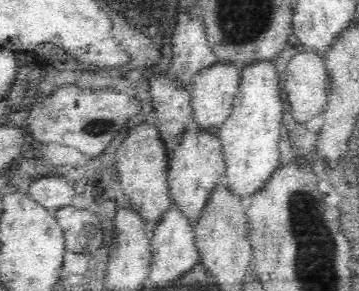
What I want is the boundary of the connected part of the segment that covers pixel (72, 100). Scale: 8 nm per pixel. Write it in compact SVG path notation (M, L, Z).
M68 84L66 86L60 86L50 96L31 106L25 128L29 131L31 140L36 139L40 144L46 144L52 141L64 144L64 146L78 148L80 152L86 155L96 156L110 146L110 142L114 140L114 136L116 136L132 118L138 118L140 114L142 114L142 102L135 97L118 94L118 92L101 92L100 90L82 92L75 84Z

